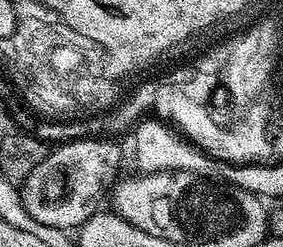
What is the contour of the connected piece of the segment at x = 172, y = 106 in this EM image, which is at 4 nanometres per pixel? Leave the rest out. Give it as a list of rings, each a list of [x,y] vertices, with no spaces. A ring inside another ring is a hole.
[[[219,42],[202,56],[199,64],[185,64],[169,74],[162,73],[158,78],[143,81],[140,87],[119,102],[118,111],[131,112],[132,121],[137,122],[144,117],[144,114],[150,113],[147,111],[153,110],[152,113],[158,119],[171,123],[196,148],[215,160],[213,148],[217,148],[215,144],[223,144],[223,140],[217,140],[217,138],[221,136],[227,138],[230,130],[220,119],[216,120],[212,110],[207,107],[207,103],[210,102],[219,84],[221,72],[231,63],[232,54],[229,54],[229,43]]]

